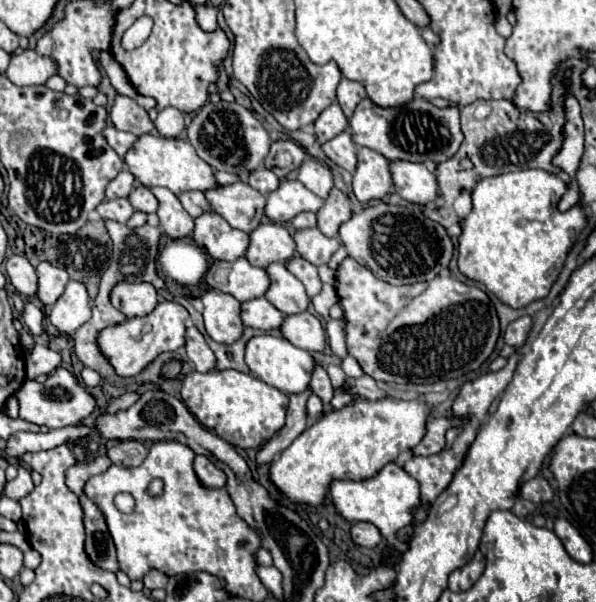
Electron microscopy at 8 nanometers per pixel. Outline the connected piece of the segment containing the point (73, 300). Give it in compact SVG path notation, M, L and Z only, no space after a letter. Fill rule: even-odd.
M70 280L64 294L52 306L48 318L52 326L58 328L58 332L64 332L64 334L76 332L90 318L86 286L76 280Z

